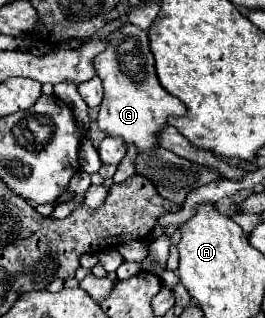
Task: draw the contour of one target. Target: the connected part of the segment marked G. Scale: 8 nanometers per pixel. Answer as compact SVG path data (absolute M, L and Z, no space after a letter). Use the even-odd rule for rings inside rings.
M124 24L110 38L108 48L96 56L94 60L96 72L104 84L104 100L98 112L98 128L108 136L122 138L124 144L134 144L136 150L152 152L160 148L160 132L168 126L170 118L186 116L186 106L168 94L154 68L154 54L150 50L150 42L144 30L134 24Z

